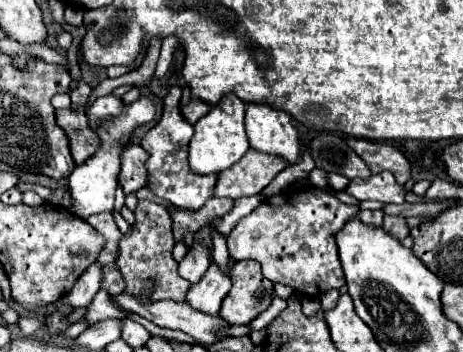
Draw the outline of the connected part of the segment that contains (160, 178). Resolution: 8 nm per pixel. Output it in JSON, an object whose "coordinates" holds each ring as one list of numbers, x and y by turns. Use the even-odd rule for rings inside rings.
{"coordinates":[[172,77,168,81,168,85,170,85,170,89,168,89,168,95,164,97,162,119,142,139,142,147,150,155,148,161,146,161,148,189,152,193,156,193,156,197,160,197,164,203,170,203,174,207,200,209,214,195,214,187,218,176,217,174,196,175,196,173,190,171,188,143,190,143,192,133,194,133,194,127,188,121,184,121,184,115,180,113,182,91,180,91,180,87,176,83,176,77]]}

